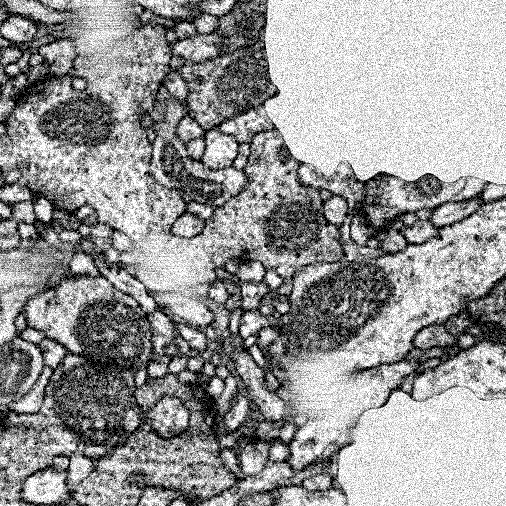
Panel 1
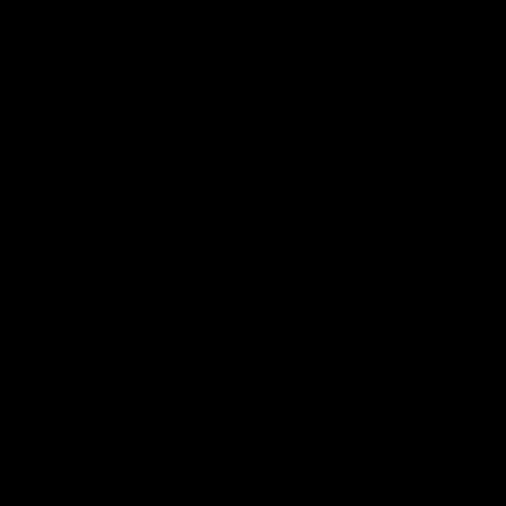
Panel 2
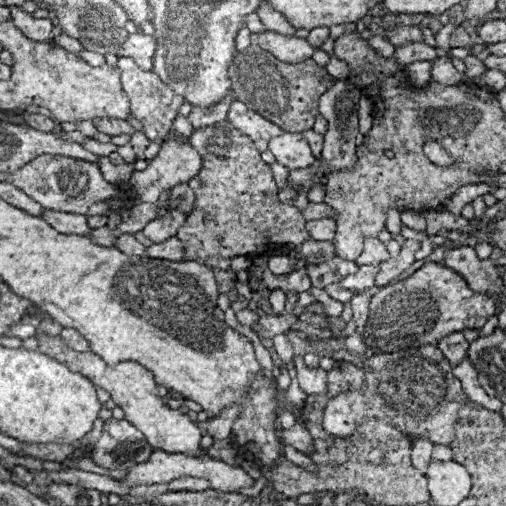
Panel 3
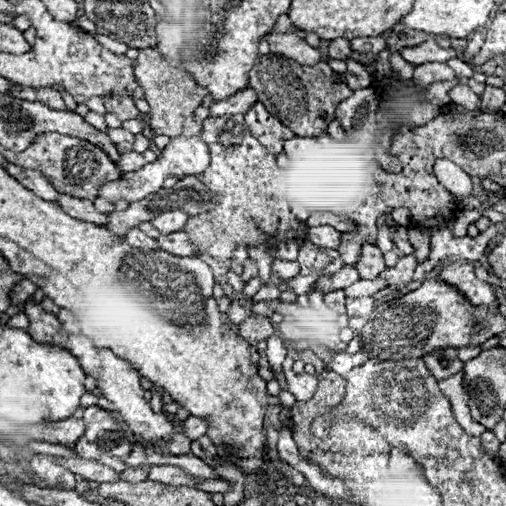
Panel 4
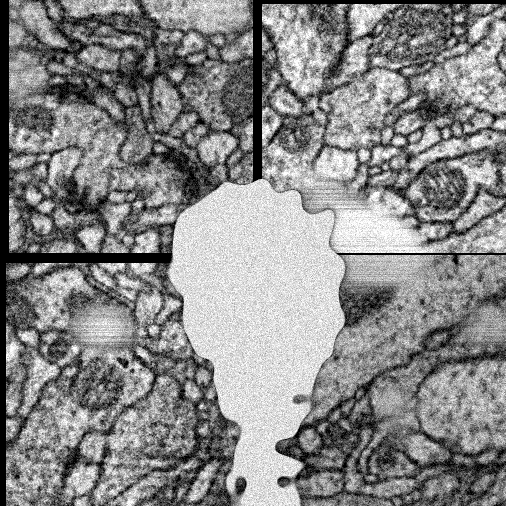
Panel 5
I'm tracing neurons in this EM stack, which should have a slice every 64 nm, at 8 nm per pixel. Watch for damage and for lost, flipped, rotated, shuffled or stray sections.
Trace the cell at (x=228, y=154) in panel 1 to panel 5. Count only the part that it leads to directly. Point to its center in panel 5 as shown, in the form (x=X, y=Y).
(x=215, y=149)

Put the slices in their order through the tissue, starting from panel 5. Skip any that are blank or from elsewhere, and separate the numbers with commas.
5, 4, 3, 1

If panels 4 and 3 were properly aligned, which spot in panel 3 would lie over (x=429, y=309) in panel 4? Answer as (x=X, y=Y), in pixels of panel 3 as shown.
(x=434, y=290)

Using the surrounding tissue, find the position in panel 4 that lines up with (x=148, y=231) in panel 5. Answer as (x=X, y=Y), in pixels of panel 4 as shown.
(x=367, y=243)

